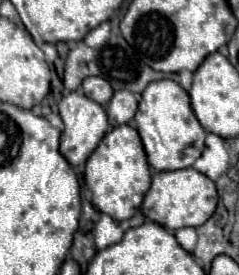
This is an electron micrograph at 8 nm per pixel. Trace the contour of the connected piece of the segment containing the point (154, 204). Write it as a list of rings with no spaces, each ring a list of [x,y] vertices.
[[[194,167],[178,169],[178,171],[160,171],[152,177],[152,185],[144,197],[142,213],[160,225],[164,225],[170,231],[182,229],[182,227],[198,227],[206,223],[218,203],[216,185],[210,177],[202,175]]]

